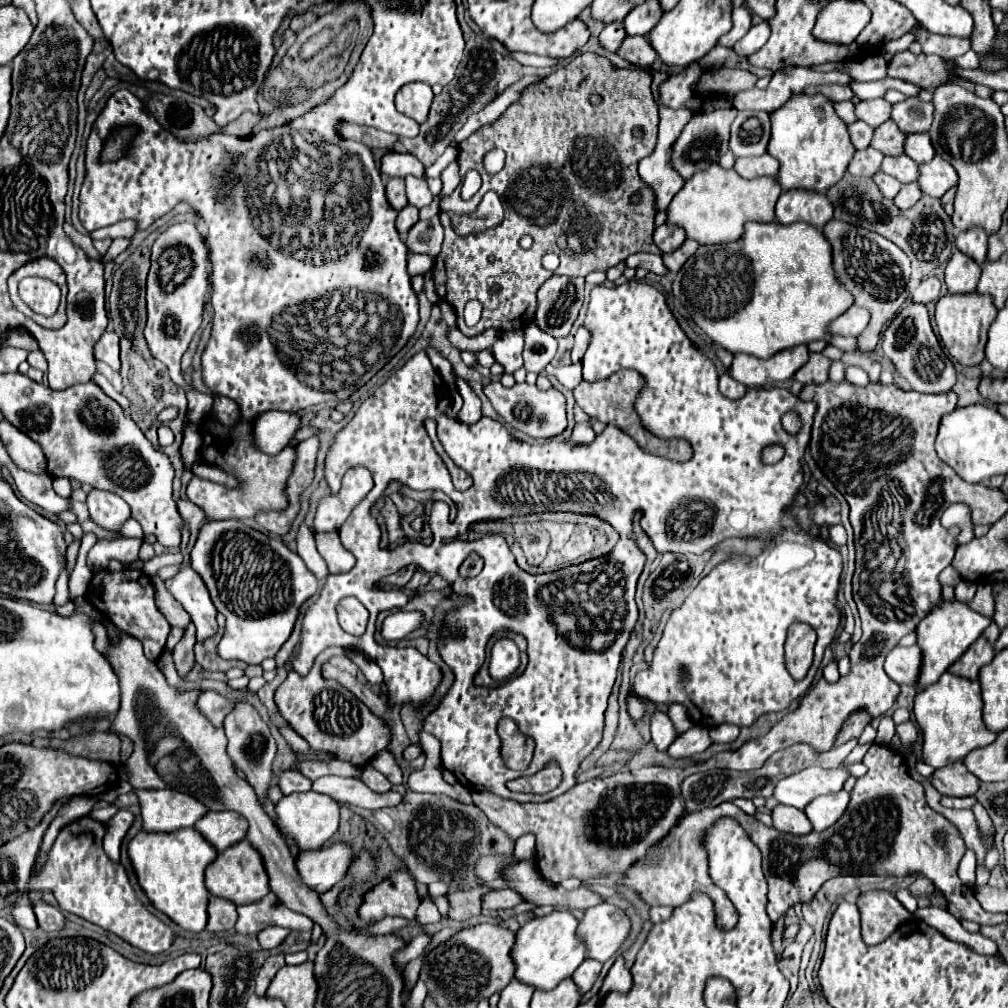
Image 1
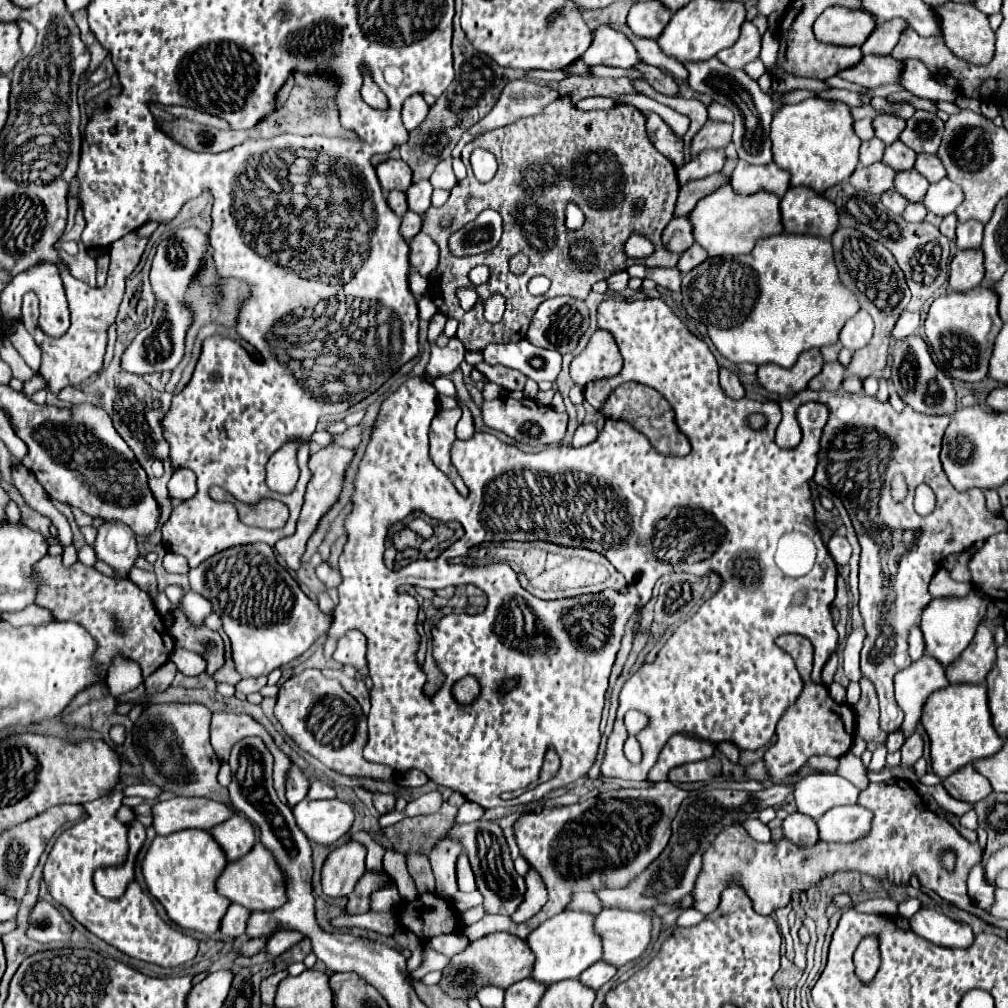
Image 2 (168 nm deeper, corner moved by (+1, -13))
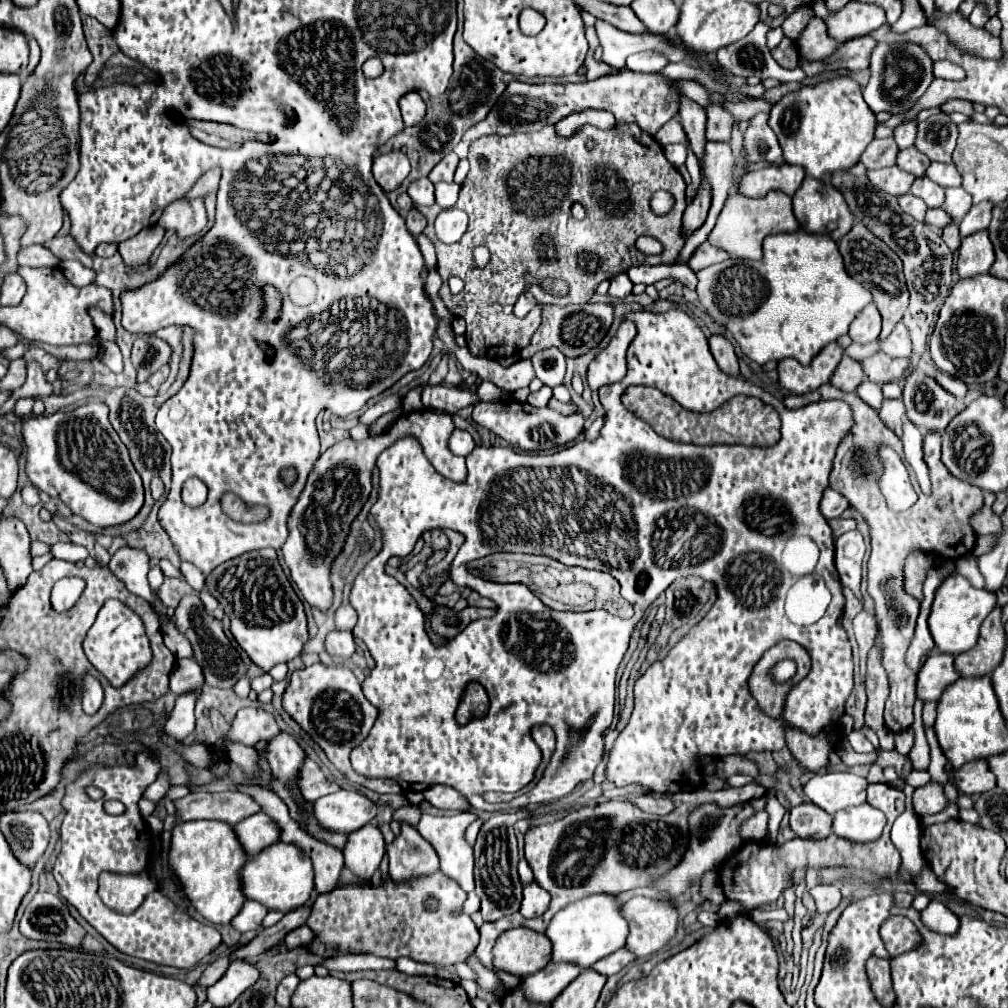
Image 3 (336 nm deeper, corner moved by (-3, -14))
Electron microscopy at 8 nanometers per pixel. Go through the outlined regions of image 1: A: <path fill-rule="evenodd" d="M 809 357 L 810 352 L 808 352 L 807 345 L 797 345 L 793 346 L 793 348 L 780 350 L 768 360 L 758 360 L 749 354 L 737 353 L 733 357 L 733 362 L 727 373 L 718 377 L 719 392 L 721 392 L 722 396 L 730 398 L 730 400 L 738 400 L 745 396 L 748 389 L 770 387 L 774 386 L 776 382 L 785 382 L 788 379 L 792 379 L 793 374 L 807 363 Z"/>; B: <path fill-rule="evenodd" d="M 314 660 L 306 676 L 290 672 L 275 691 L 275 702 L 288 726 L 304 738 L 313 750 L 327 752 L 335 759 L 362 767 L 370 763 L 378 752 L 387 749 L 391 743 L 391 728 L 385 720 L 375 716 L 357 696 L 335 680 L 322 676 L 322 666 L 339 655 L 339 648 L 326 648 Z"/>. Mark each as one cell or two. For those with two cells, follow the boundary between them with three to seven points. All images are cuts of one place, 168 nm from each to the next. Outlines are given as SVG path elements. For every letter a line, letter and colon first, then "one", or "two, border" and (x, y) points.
A: two, border (727, 373), (738, 381), (748, 388)
B: one

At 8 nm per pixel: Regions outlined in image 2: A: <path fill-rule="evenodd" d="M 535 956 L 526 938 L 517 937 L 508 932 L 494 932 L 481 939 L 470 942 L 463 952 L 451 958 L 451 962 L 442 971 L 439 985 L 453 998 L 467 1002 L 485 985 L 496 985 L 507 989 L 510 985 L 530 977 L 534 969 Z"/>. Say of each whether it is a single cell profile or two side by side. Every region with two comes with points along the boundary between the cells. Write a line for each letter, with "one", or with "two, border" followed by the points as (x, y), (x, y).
A: one

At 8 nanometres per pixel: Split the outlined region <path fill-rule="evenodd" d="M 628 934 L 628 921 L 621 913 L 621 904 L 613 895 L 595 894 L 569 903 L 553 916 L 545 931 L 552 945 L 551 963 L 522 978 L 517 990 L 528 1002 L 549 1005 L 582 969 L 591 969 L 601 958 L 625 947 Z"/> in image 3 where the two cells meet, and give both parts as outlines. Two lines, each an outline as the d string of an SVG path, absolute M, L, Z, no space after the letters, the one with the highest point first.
M604 893L569 903L553 916L545 931L552 945L551 963L574 964L583 969L591 969L601 958L625 947L628 934L628 921L621 913L621 904L613 895Z
M549 963L542 970L522 978L517 990L521 991L528 1002L549 1005L582 972L582 969L574 964Z

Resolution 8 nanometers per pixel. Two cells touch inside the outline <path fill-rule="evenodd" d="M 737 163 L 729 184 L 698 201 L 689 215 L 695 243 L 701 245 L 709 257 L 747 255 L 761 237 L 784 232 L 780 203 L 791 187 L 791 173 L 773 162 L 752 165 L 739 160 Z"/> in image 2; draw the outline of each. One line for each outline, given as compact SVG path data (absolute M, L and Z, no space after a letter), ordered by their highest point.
M742 160L737 163L734 173L729 178L729 184L739 195L769 191L781 198L791 187L791 173L778 167L776 163L752 165Z
M731 184L724 185L698 201L690 213L695 243L701 245L709 257L747 255L761 237L784 232L780 203L781 198L769 191L739 195Z

